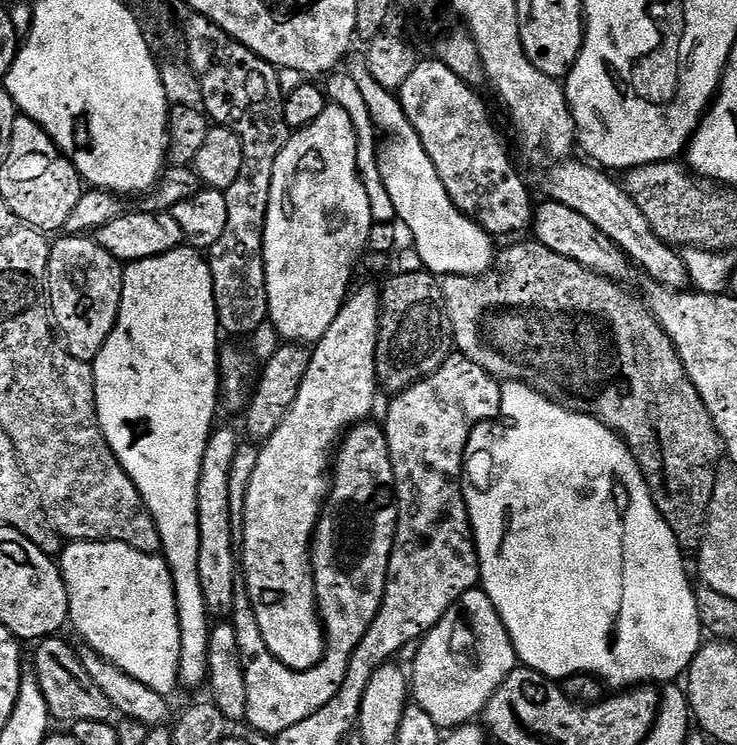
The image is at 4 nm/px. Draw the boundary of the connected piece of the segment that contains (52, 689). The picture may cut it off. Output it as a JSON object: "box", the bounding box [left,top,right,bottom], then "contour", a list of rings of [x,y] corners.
{"box":[32,638,114,726],"contour":[[[49,638],[39,641],[35,645],[36,657],[32,664],[34,674],[38,678],[38,686],[42,686],[42,694],[46,698],[48,715],[53,721],[65,720],[68,726],[78,722],[98,722],[99,720],[111,721],[114,716],[114,709],[110,698],[98,690],[94,678],[86,674],[82,666],[77,649],[71,648],[61,638]]]}

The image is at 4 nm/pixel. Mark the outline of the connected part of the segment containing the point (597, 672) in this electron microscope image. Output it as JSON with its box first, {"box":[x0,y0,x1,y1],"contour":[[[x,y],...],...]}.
{"box":[464,380,702,690],"contour":[[[510,380],[501,387],[500,393],[502,419],[479,424],[468,439],[468,449],[464,451],[464,474],[467,480],[464,484],[464,501],[472,523],[472,535],[476,538],[476,552],[480,555],[480,584],[490,602],[494,602],[494,610],[498,610],[510,634],[517,661],[553,682],[562,682],[568,676],[591,674],[612,690],[668,686],[679,681],[676,679],[679,676],[681,679],[687,673],[702,647],[696,594],[694,584],[688,581],[688,572],[684,569],[682,547],[659,513],[635,454],[628,449],[619,434],[596,417],[587,412],[570,412],[561,404],[547,400],[541,392],[535,392],[529,384]]]}

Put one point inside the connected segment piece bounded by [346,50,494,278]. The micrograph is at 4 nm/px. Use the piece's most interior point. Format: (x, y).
(449, 244)

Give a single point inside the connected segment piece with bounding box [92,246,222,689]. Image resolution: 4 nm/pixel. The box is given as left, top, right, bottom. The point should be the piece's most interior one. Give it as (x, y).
(157, 377)

